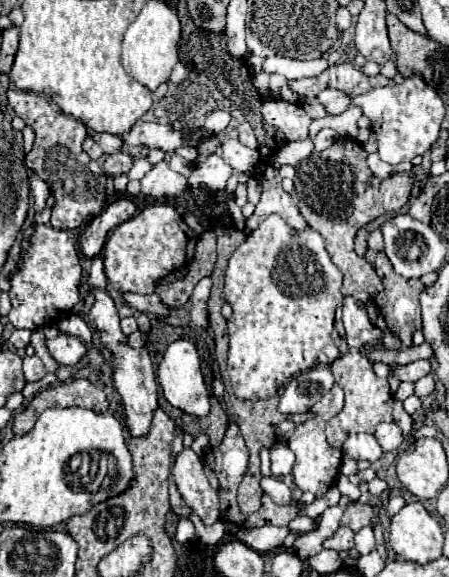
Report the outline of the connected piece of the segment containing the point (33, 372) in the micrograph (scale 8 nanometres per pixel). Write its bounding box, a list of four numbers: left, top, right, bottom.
[24,355,46,381]

